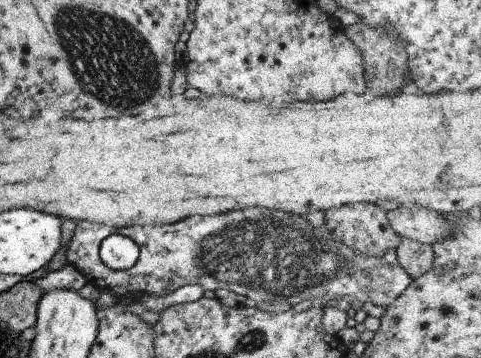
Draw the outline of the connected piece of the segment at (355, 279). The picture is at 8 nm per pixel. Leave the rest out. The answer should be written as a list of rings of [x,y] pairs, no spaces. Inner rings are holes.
[[[253,207],[245,211],[231,211],[225,215],[207,215],[207,217],[187,217],[173,225],[165,227],[121,227],[115,229],[101,224],[76,221],[73,235],[65,247],[66,264],[73,265],[87,283],[91,285],[101,279],[109,283],[109,289],[115,293],[131,293],[131,300],[137,301],[141,296],[164,296],[185,285],[199,285],[203,291],[224,289],[249,297],[256,303],[261,301],[278,301],[285,307],[291,307],[300,301],[310,301],[315,306],[332,299],[357,300],[375,305],[388,306],[409,285],[412,280],[398,266],[390,266],[381,257],[366,258],[354,254],[339,240],[333,239],[324,225],[311,229],[304,217],[291,215],[282,211]],[[113,234],[129,235],[139,250],[135,265],[126,271],[108,269],[99,259],[99,245],[105,237]]]

